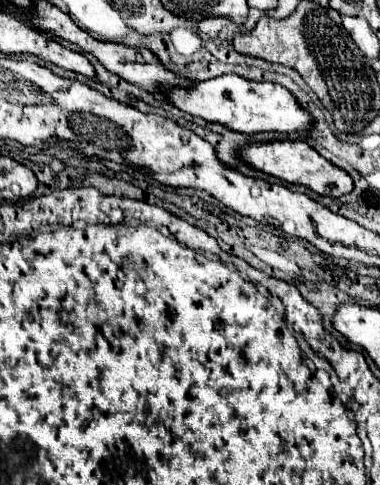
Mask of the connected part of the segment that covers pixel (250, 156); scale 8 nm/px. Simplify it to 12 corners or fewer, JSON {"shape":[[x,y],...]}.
{"shape":[[251,142],[251,168],[323,196],[353,190],[349,174],[307,142]]}

